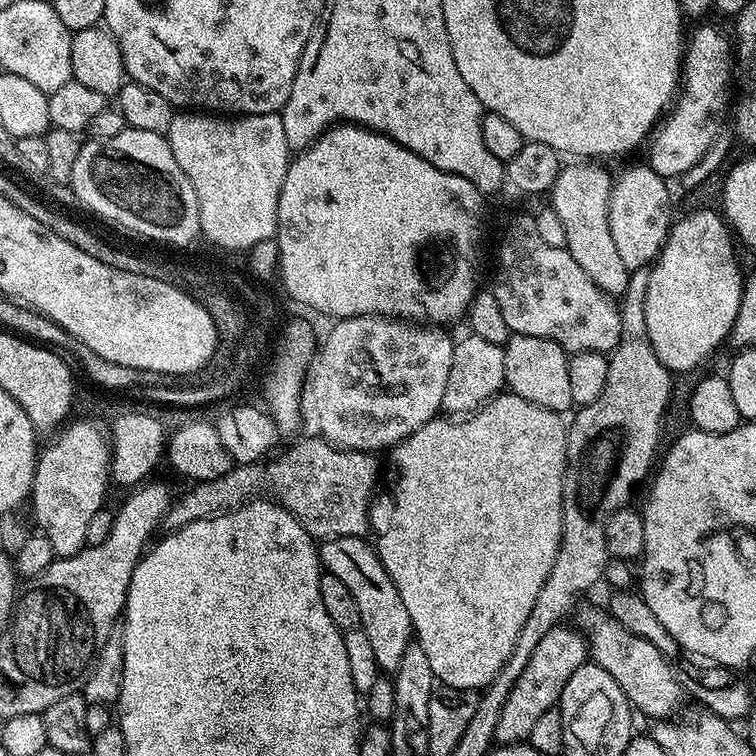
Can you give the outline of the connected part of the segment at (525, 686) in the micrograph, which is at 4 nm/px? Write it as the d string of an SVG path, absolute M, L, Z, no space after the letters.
M558 626L534 646L534 654L530 654L530 662L526 662L526 670L522 670L522 678L514 682L514 690L510 690L510 698L506 698L506 706L502 706L502 718L498 718L498 730L495 743L503 746L527 741L530 729L533 728L543 712L557 707L560 695L570 682L570 674L578 670L590 656L585 637L575 627Z

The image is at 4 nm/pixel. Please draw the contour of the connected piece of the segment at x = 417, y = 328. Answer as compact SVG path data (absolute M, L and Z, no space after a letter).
M345 316L337 319L336 324L319 341L318 347L312 353L312 360L308 363L307 379L310 383L307 385L306 392L310 397L312 395L312 408L316 411L316 424L319 435L327 440L329 444L336 445L337 448L346 448L349 452L366 452L376 454L379 448L391 450L396 445L402 443L414 430L426 426L426 422L437 419L438 413L443 406L443 395L446 391L447 379L450 373L451 356L454 345L453 338L447 336L445 329L440 326L421 326L416 322L409 322L390 316Z

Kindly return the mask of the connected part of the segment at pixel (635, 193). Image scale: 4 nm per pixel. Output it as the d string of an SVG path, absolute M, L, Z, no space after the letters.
M641 162L633 168L625 170L621 176L615 177L612 186L612 197L608 200L608 217L610 218L610 235L614 238L614 247L622 258L622 263L629 270L634 268L648 268L659 256L668 238L668 229L674 223L672 216L672 196L668 193L669 181L661 177L647 163Z

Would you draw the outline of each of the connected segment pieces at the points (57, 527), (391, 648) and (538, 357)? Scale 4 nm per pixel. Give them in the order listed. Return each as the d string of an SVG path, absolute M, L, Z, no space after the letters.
M71 424L45 452L43 449L39 453L30 493L32 512L40 527L37 529L50 538L57 557L77 556L88 544L90 518L105 507L104 495L108 492L112 467L109 437L92 424Z
M362 536L350 538L334 538L325 540L319 545L320 563L324 572L334 574L350 590L354 602L358 602L360 623L358 627L364 631L370 646L374 650L374 659L378 661L381 673L395 673L398 662L402 662L402 654L406 654L406 646L413 643L414 633L410 614L406 614L406 606L390 578L386 574L386 566L382 566L380 555L375 547Z
M513 334L508 343L503 345L505 354L505 378L507 391L518 398L526 398L526 402L534 402L534 406L542 406L551 412L567 413L567 408L573 407L570 398L570 370L568 369L569 353L564 351L558 342L550 338L534 338L533 336L518 336Z

